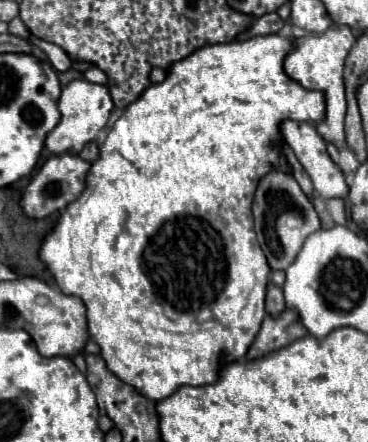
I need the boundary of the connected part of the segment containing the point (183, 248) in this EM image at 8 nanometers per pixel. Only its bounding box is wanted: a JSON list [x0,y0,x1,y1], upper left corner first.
[41,33,325,401]

